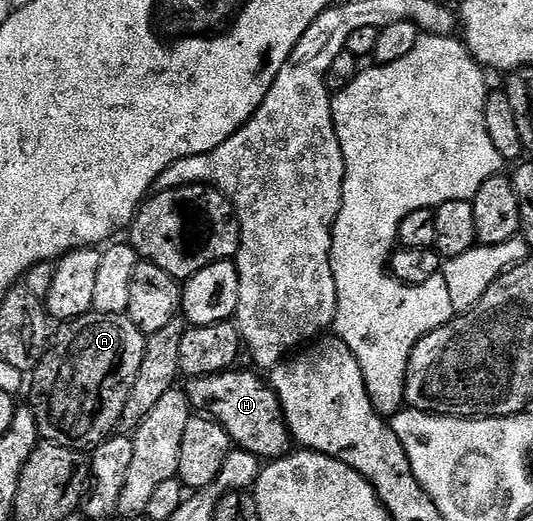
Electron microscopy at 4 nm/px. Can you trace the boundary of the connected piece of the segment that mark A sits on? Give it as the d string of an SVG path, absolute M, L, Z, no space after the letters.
M91 313L81 315L61 324L52 339L52 346L40 364L40 376L46 383L46 407L33 408L38 422L38 434L45 442L55 443L64 449L83 453L96 448L115 434L114 427L123 422L132 385L140 373L140 361L144 361L147 336L132 325L125 315L102 315Z

